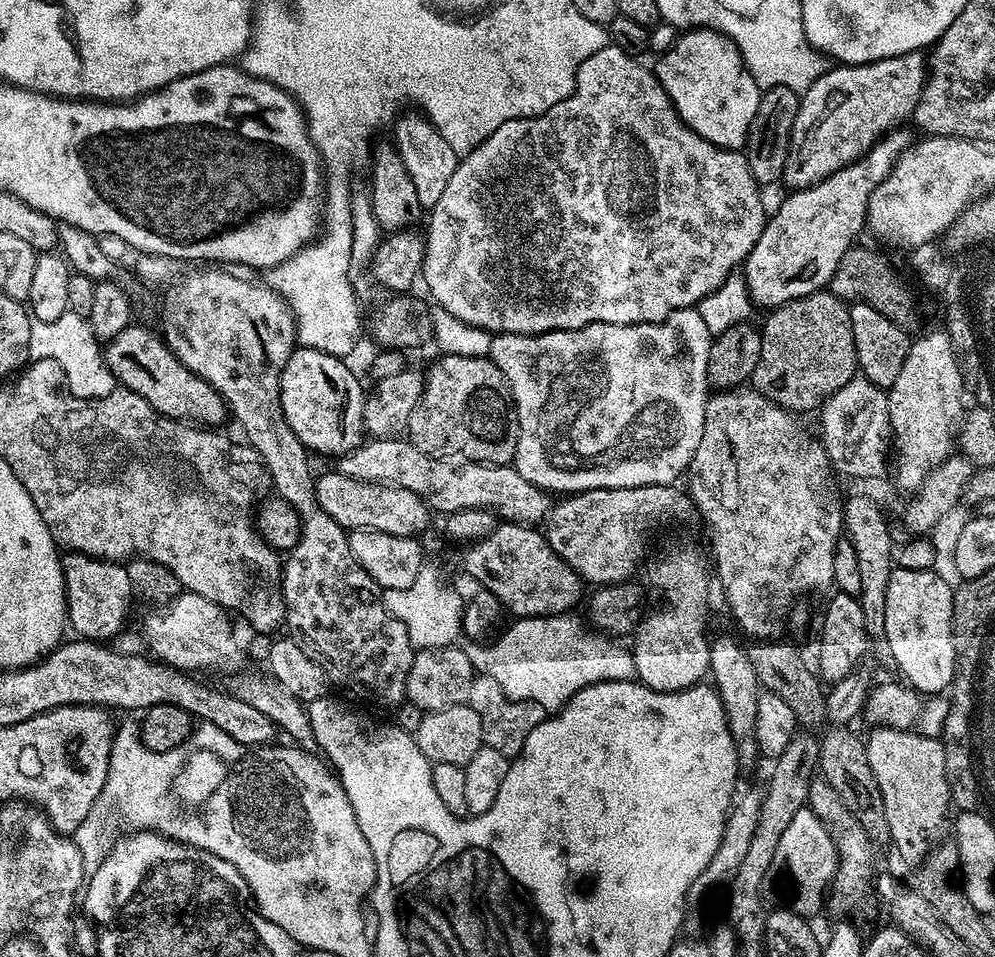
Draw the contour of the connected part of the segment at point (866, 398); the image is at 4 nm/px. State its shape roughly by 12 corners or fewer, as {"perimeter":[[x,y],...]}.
{"perimeter":[[853,378],[819,409],[837,473],[872,480],[890,464],[888,393]]}

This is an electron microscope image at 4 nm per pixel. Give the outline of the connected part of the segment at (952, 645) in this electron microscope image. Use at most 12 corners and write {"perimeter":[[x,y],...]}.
{"perimeter":[[895,567],[886,634],[921,695],[951,687],[954,590]]}

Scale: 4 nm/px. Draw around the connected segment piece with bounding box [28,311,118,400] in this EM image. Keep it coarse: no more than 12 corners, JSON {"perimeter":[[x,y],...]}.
{"perimeter":[[32,317],[28,355],[62,366],[67,391],[99,400],[118,381],[87,319]]}

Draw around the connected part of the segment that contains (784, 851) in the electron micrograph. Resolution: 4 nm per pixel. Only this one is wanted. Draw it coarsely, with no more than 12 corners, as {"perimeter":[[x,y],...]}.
{"perimeter":[[808,806],[778,841],[770,880],[812,918],[835,876],[834,842]]}

